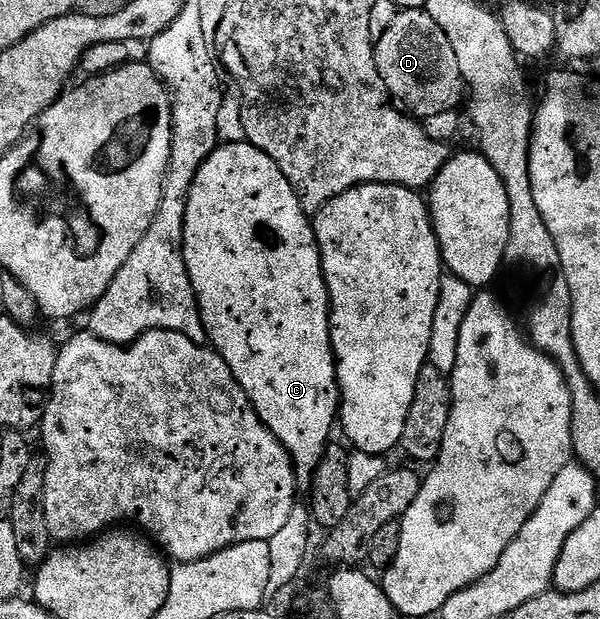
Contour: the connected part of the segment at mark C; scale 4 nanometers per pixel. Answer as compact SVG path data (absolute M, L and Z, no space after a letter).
M221 144L195 176L191 186L189 201L185 207L185 246L181 249L187 274L191 278L193 292L197 296L197 305L201 311L201 321L205 327L205 335L213 351L218 352L227 362L231 374L239 382L239 386L253 403L253 409L259 418L268 426L279 443L289 451L289 456L297 469L297 483L305 486L310 483L317 463L325 455L330 443L329 435L339 420L339 389L337 386L337 362L333 358L333 343L329 337L329 291L325 285L325 275L321 269L321 255L317 249L317 235L313 233L310 217L303 210L295 190L291 190L291 182L283 178L283 170L275 166L275 162L263 150L254 144Z

